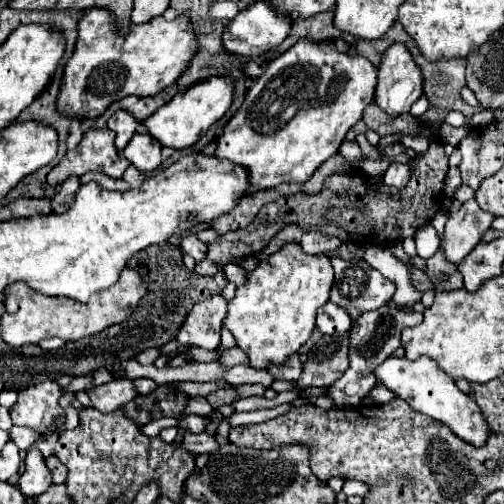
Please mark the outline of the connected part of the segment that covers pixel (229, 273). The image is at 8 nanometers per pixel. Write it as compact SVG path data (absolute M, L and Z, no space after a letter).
M226 264L226 266L224 266L224 276L226 276L226 280L234 282L236 286L240 286L240 282L244 282L244 280L246 280L246 276L244 276L242 268L240 268L240 266L236 266L236 264Z

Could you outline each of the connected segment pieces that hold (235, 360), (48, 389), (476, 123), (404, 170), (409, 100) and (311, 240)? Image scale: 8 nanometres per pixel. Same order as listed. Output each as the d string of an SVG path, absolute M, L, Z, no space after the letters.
M234 346L234 348L220 350L220 354L218 354L218 358L214 362L218 362L224 368L232 368L236 364L248 364L248 356L238 346Z
M46 380L36 386L20 390L16 404L10 408L12 424L26 426L44 436L50 426L60 434L60 426L66 422L66 412L60 406L64 388L56 380Z
M483 109L474 114L471 118L471 122L474 127L482 127L491 124L494 121L494 115L491 110Z
M394 162L390 164L390 168L384 172L382 176L382 182L386 186L394 186L394 188L404 188L406 182L408 182L408 164L402 164L402 162Z
M392 44L378 66L378 86L374 102L386 114L398 116L406 114L410 106L422 96L422 92L422 70L414 62L414 56L404 44Z
M310 230L302 236L300 240L300 246L304 252L308 254L326 254L326 252L336 252L340 250L342 242L334 242L334 236L328 236L328 234L322 234L318 230Z

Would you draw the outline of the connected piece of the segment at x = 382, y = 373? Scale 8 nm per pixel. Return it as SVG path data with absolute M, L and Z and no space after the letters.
M422 356L414 362L410 362L406 358L388 358L374 370L374 374L376 374L376 380L380 384L394 390L414 410L446 424L464 442L468 442L476 448L484 446L488 442L490 428L488 428L488 422L484 420L478 404L468 394L460 392L458 386L454 384L454 380L450 376L446 376L446 372L440 370L440 366L432 358Z

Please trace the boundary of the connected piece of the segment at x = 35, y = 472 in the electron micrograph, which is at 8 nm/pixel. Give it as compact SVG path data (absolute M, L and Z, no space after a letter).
M30 448L24 458L24 472L20 476L20 492L28 498L34 498L48 490L52 484L52 474L44 462L44 456L38 448Z

